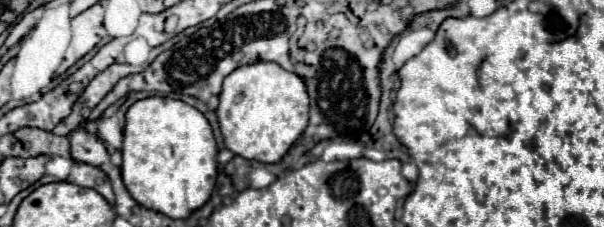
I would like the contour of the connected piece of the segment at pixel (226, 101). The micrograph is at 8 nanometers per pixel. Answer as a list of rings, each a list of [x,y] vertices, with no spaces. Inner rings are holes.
[[[258,62],[240,66],[224,78],[216,114],[228,150],[246,160],[276,164],[306,130],[310,120],[310,98],[304,80],[298,78],[298,74],[284,70],[274,62]]]

